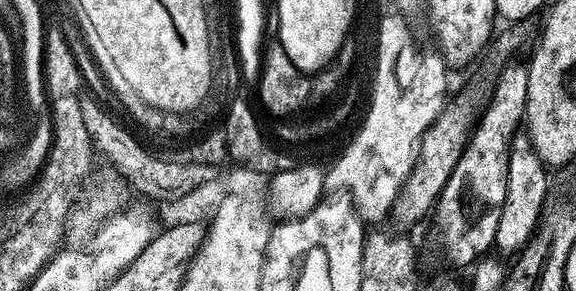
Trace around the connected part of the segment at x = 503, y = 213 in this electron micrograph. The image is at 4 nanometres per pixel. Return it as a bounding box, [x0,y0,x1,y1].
[495,134,550,256]

